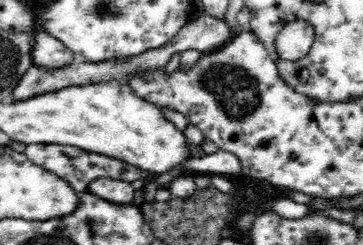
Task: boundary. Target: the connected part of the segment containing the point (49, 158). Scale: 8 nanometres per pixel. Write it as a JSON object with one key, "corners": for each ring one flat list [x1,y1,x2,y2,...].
{"corners":[[30,143,30,145,26,145,24,153,32,163,65,179,77,192,86,192,88,184,98,178,131,182,142,177,141,169,135,165,93,151,82,150,79,147,63,146,56,143]]}

